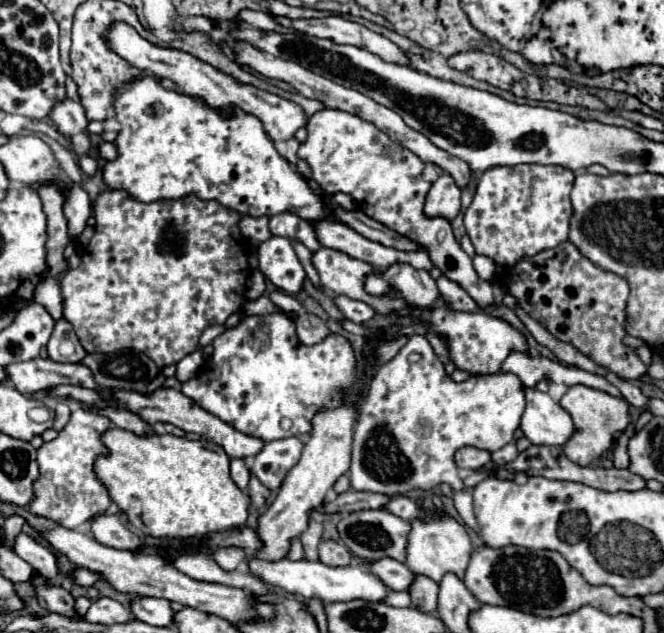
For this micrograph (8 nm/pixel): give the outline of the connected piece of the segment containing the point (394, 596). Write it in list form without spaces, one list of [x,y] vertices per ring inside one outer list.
[[[391,592],[385,602],[389,606],[411,606],[411,598],[407,592]]]

